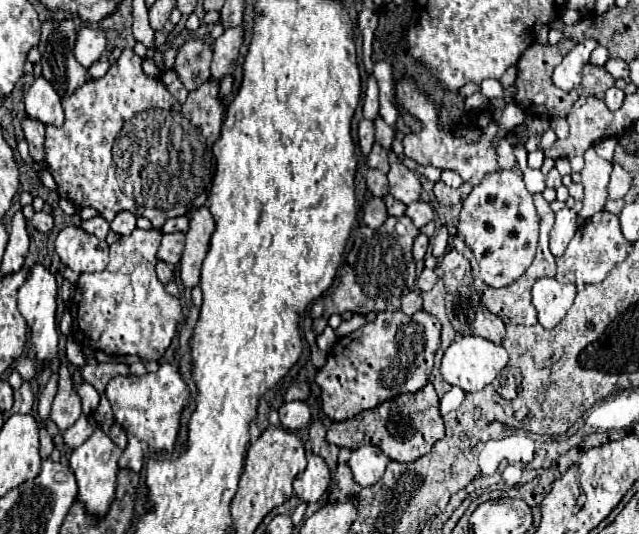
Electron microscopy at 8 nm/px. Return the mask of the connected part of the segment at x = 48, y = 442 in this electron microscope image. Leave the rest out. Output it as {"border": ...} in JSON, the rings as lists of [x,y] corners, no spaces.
{"border":[[[44,425],[39,428],[39,440],[40,440],[40,456],[45,460],[49,456],[49,452],[53,450],[53,438],[49,436]]]}

